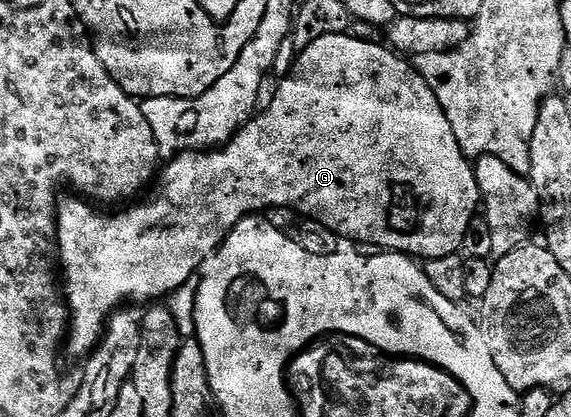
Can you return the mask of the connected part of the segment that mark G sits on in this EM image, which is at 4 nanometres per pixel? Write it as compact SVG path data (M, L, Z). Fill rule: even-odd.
M350 33L326 36L308 45L295 59L293 70L278 83L280 84L278 92L275 93L274 100L267 105L263 115L255 114L250 122L246 123L221 149L185 151L183 155L173 156L167 162L170 164L167 167L165 164L161 168L160 178L157 180L158 192L147 203L142 203L139 207L124 211L120 215L110 216L93 211L98 209L91 206L85 198L59 198L58 258L60 275L64 280L64 298L68 304L68 351L74 355L82 355L81 357L89 356L97 348L110 316L123 306L122 299L127 299L130 302L127 304L130 305L142 305L138 303L150 305L174 295L203 270L204 264L221 247L226 236L233 231L241 219L257 216L265 212L262 211L265 207L287 207L290 211L299 211L300 214L307 215L305 217L307 220L324 225L343 239L350 240L351 244L367 243L370 246L367 248L409 255L418 261L439 259L461 252L464 233L468 233L468 225L480 211L474 163L461 152L456 136L452 133L452 126L448 123L448 117L444 115L440 102L433 96L424 78L414 68L413 62L407 61L389 46L381 47L378 43L369 43L366 39L353 39L352 36L353 34Z

